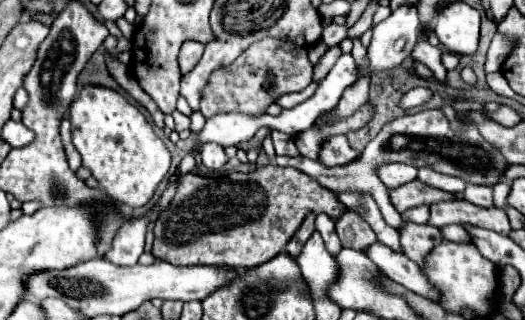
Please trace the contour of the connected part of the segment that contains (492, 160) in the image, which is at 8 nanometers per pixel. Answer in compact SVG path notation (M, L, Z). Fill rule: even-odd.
M422 110L422 112L408 114L408 116L393 120L386 124L378 135L366 145L357 160L350 164L344 164L344 166L326 168L320 162L310 160L310 158L276 156L278 166L298 168L300 172L308 174L310 178L314 178L316 182L320 182L324 188L328 188L332 192L370 194L376 200L384 220L392 228L396 228L396 226L400 226L402 220L392 210L392 204L388 200L388 190L376 174L376 170L380 166L390 164L390 162L408 162L410 166L416 166L416 168L430 164L438 172L464 178L466 182L482 182L482 184L496 184L500 180L502 166L506 166L506 160L502 158L502 154L498 154L498 150L494 150L488 142L484 142L472 124L468 124L468 130L464 134L454 134L446 116L442 114L442 110Z

